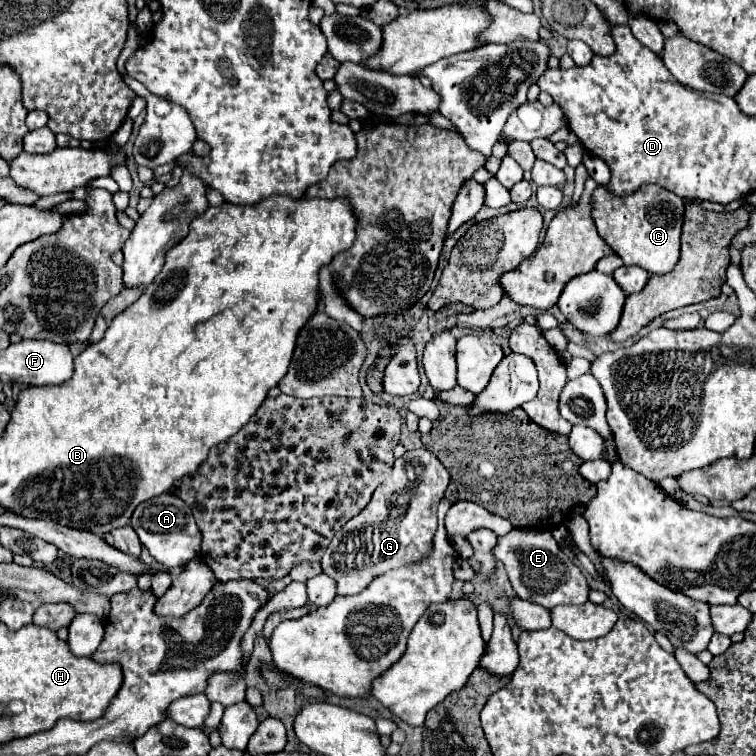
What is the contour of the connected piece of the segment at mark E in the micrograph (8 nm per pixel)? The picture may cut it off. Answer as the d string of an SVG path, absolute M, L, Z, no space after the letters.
M512 529L508 535L498 537L492 555L504 563L510 583L520 599L538 603L546 609L552 609L560 603L582 605L588 601L588 581L584 579L582 571L568 559L568 553L562 551L550 531Z

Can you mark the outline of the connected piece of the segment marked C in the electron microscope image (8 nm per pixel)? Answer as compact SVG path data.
M644 185L624 199L612 197L606 187L598 187L594 193L592 219L598 235L622 257L624 265L638 265L650 275L668 273L678 263L682 217L684 201L660 185Z

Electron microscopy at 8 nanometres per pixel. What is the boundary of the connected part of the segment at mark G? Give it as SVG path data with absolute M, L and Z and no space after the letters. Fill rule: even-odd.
M426 449L406 451L400 459L396 459L392 475L374 491L374 495L372 495L370 503L364 507L364 511L360 511L360 515L350 519L346 523L346 527L336 533L336 537L332 539L332 543L328 545L328 549L322 557L322 569L326 575L336 579L338 595L356 595L368 583L372 583L372 579L376 579L378 575L382 575L390 569L404 567L404 565L416 565L416 563L420 563L420 559L424 559L424 557L428 557L428 553L432 553L432 539L438 529L436 511L438 511L438 503L442 501L442 497L446 493L448 483L450 483L448 471Z

